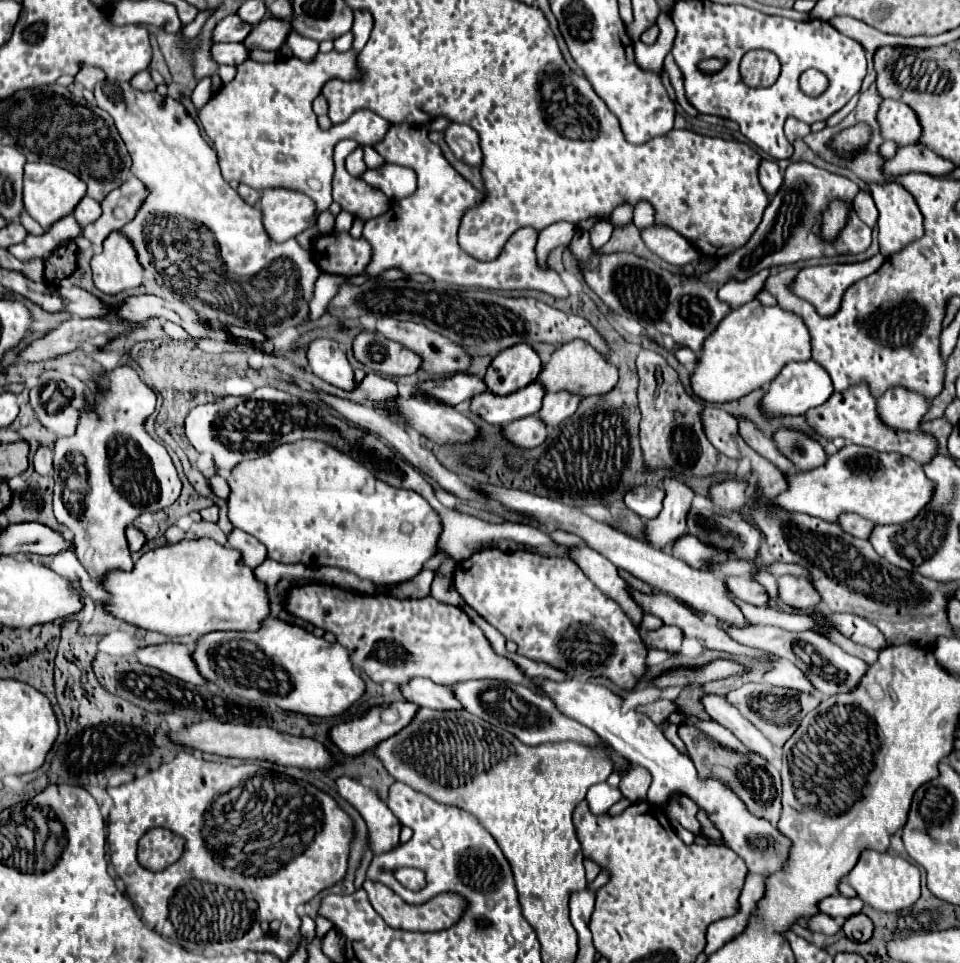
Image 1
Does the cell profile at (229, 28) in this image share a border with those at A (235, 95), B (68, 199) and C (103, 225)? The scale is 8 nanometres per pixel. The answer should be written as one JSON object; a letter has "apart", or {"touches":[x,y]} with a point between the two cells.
{"A":"apart","B":"apart","C":"apart"}

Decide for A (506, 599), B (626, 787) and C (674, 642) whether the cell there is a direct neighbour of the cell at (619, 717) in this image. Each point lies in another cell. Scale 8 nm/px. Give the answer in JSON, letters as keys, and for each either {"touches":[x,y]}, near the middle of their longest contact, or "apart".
{"A":{"touches":[580,679]},"B":{"touches":[651,777]},"C":"apart"}

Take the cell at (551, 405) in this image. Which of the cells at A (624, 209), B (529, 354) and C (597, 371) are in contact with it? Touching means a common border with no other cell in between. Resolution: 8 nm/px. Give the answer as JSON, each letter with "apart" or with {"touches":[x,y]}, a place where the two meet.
{"A":"apart","B":"apart","C":{"touches":[566,391]}}

